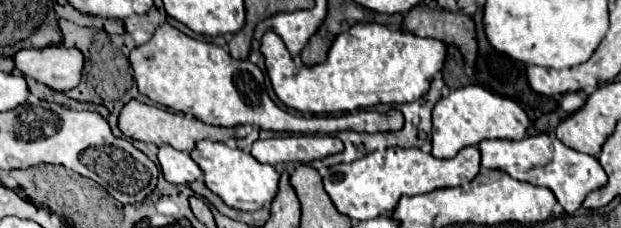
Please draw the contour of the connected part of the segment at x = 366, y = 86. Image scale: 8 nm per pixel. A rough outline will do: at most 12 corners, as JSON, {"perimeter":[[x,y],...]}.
{"perimeter":[[381,24],[301,66],[271,28],[277,98],[303,114],[419,100],[445,44]]}

